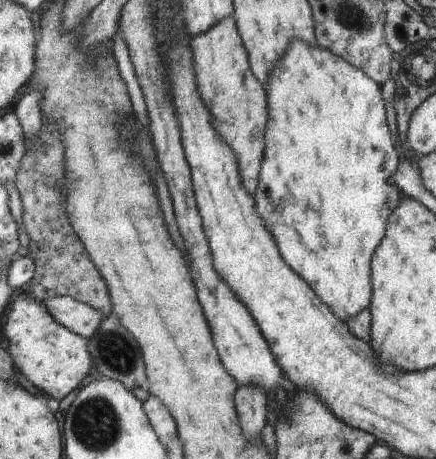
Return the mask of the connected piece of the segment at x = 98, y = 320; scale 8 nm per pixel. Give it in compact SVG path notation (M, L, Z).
M70 296L53 298L44 305L62 325L84 336L88 342L97 335L106 319L99 309Z

